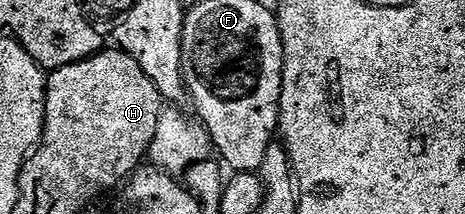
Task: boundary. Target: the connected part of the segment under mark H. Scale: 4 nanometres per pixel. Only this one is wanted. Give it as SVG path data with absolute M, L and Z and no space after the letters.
M100 50L85 60L54 69L47 76L46 115L59 118L65 112L103 112L99 124L107 132L107 160L111 160L111 172L107 176L119 176L126 181L132 175L127 168L135 172L131 160L135 156L143 160L148 155L165 101L128 52L107 51Z

